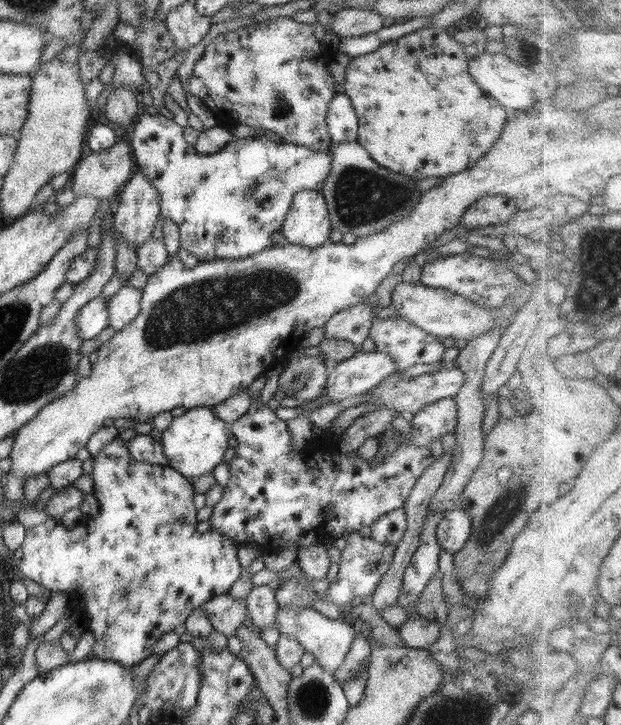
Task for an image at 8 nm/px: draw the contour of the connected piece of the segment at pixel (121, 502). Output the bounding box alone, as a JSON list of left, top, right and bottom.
[13,438,242,666]

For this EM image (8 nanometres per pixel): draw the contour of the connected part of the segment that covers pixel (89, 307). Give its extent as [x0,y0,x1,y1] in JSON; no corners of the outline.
[75,296,108,341]

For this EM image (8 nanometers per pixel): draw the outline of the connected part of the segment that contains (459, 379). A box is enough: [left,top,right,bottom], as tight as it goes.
[367,367,464,420]

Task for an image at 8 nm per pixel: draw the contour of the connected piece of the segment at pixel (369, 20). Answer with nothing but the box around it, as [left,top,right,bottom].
[327,7,384,39]

